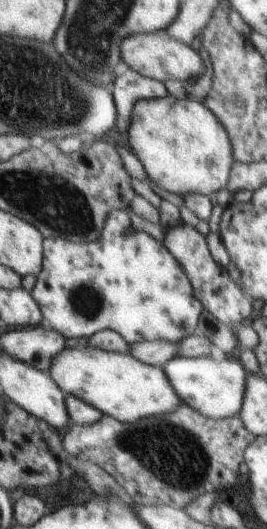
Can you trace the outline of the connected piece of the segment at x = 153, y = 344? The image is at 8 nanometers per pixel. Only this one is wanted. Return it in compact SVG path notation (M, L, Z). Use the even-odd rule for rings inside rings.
M137 340L134 344L130 344L129 354L151 367L163 369L166 361L181 355L181 341Z

